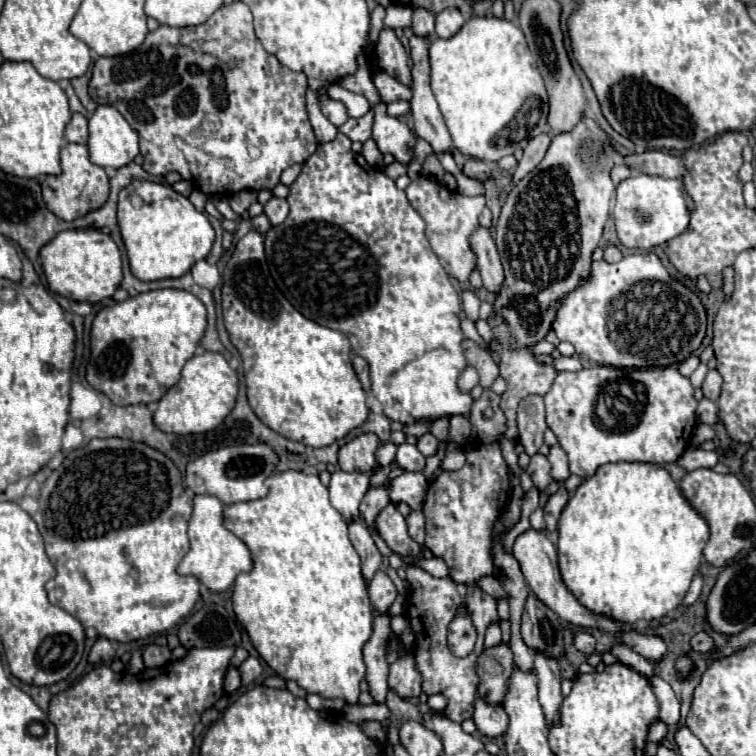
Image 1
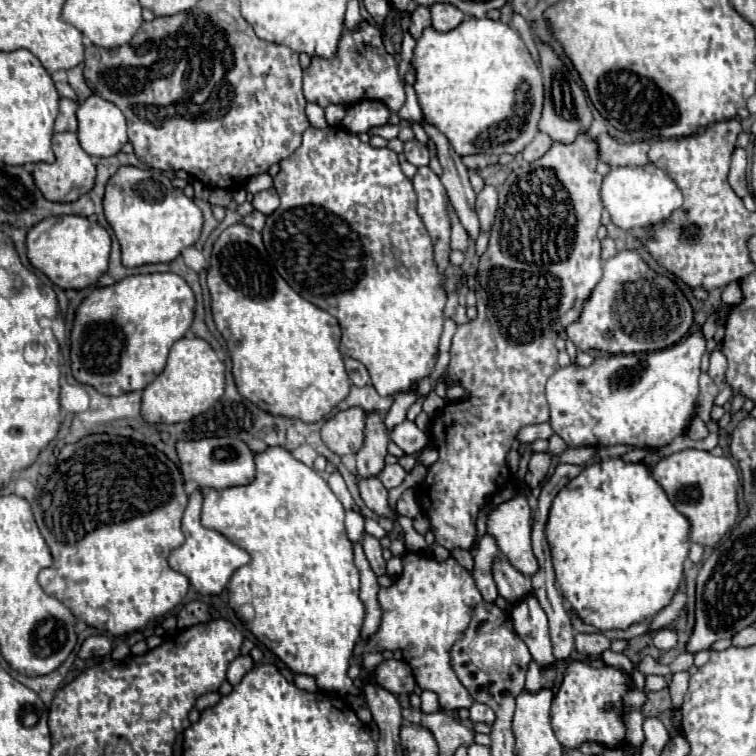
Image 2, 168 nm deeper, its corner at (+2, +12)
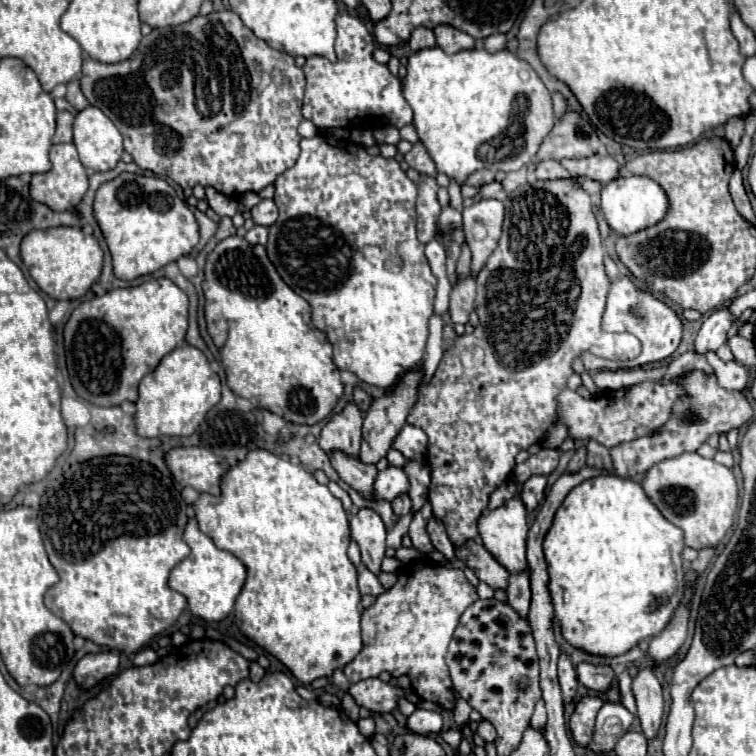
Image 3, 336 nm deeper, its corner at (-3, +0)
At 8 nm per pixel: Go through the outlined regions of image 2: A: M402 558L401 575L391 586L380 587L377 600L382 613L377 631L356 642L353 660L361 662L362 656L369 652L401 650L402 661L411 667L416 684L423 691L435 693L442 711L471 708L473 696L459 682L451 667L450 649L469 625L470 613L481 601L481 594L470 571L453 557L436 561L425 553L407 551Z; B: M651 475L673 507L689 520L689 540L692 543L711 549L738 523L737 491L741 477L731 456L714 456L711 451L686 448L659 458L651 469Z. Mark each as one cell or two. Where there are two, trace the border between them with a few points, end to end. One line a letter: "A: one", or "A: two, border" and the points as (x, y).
A: one
B: one

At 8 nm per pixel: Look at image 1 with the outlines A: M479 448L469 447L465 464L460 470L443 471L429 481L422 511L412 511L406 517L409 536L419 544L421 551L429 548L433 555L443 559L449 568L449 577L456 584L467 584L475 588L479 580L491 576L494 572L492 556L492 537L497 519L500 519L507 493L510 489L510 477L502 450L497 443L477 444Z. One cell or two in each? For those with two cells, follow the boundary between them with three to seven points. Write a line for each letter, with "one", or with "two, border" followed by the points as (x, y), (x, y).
A: two, border (422, 511), (425, 530), (424, 545), (426, 547)

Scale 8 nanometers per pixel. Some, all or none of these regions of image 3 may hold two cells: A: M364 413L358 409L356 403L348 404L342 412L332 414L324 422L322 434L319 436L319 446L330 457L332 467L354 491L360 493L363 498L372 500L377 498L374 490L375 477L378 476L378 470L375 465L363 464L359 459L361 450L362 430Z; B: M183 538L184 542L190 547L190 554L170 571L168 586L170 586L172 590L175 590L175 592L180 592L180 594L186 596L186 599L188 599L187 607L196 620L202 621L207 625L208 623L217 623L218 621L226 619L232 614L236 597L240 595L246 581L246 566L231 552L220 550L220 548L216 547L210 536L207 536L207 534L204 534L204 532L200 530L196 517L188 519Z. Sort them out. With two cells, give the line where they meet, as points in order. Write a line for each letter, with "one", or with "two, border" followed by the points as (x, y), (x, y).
A: two, border (329, 455), (335, 451), (340, 451), (346, 455), (358, 457)
B: one

